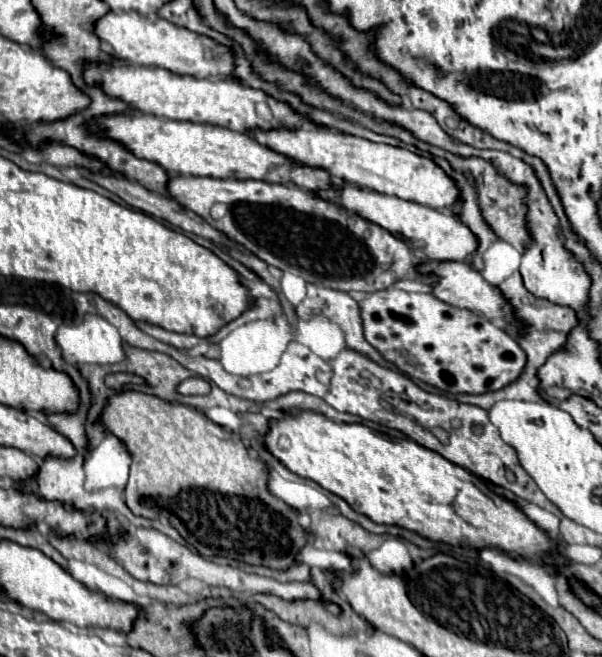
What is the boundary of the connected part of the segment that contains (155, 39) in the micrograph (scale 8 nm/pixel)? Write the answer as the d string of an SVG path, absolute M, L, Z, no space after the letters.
M108 11L104 17L96 19L94 33L112 45L116 59L134 65L156 65L178 75L192 77L228 77L232 73L232 55L226 47L214 43L208 37L190 33L188 29L176 27L166 19L150 21L146 15L136 11Z

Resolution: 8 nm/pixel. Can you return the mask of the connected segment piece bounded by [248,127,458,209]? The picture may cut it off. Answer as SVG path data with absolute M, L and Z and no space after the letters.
M298 127L298 129L252 129L248 135L260 145L270 145L276 153L290 157L298 165L320 167L336 179L356 183L362 189L372 189L378 193L394 195L406 201L424 203L434 209L452 207L458 199L458 189L454 181L428 157L420 157L408 149L392 147L384 143L372 143L362 137L344 135L324 127Z

